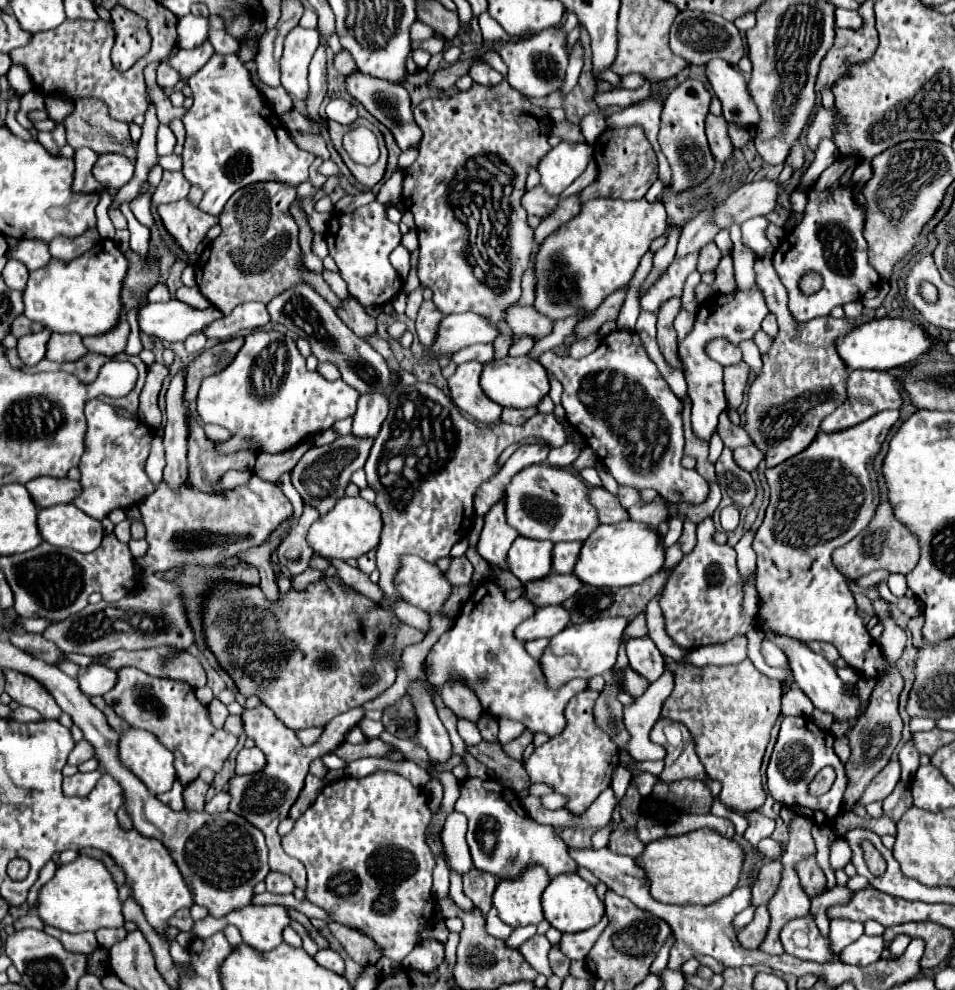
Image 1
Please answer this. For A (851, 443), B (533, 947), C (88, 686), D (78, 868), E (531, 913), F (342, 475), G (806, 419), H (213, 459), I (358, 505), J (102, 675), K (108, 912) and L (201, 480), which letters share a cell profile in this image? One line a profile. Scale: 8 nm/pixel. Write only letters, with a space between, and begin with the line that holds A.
A
B
C J
D K
E
F
G
H L
I

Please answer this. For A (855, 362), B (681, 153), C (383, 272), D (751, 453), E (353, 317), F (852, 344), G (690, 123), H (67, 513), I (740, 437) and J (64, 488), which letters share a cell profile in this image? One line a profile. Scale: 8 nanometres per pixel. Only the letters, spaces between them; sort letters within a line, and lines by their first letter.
A F
B G
C
D
E
H
I
J

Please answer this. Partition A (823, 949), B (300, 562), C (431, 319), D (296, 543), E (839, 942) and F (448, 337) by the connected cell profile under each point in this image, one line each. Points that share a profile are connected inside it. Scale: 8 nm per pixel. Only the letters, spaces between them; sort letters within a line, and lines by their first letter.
A
B D
C
E
F

